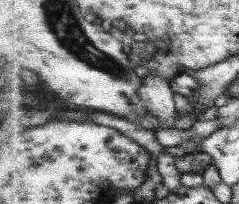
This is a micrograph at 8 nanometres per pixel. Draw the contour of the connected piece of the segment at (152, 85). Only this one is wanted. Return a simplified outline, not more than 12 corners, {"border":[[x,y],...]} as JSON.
{"border":[[155,74],[139,92],[148,110],[176,127],[178,112],[172,81]]}

